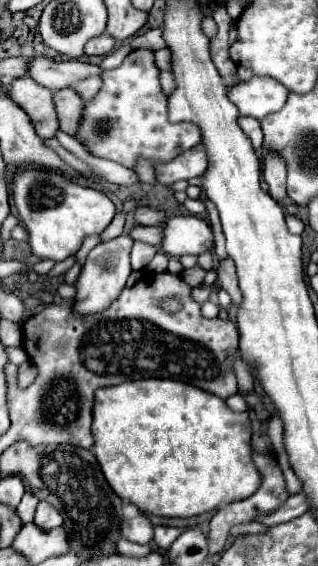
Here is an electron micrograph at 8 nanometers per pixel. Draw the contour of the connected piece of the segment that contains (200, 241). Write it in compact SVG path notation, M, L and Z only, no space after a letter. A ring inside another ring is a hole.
M195 215L171 217L165 225L165 239L161 243L163 253L171 257L201 255L213 251L215 235L211 225Z

